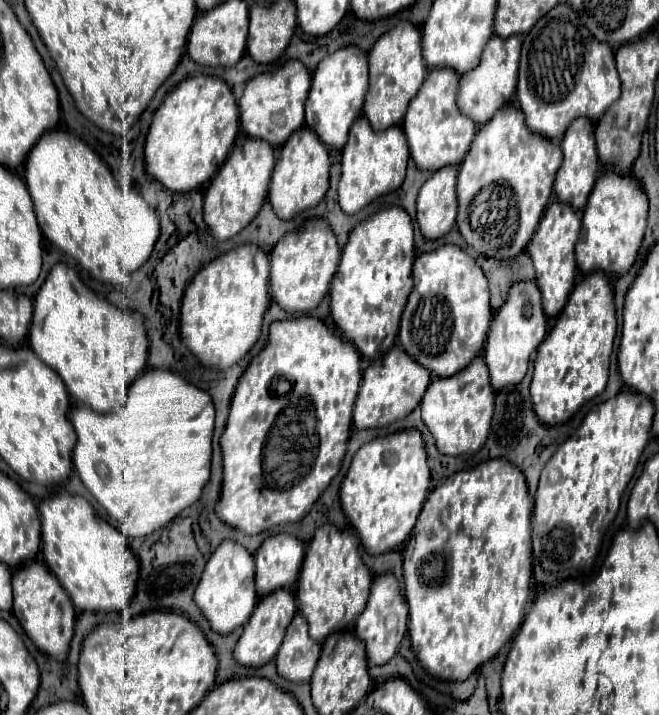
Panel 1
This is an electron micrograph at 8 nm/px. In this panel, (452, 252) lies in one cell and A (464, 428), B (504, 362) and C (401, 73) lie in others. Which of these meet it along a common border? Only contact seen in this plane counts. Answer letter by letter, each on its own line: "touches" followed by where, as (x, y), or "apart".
A: touches (459, 370)
B: touches (487, 332)
C: apart

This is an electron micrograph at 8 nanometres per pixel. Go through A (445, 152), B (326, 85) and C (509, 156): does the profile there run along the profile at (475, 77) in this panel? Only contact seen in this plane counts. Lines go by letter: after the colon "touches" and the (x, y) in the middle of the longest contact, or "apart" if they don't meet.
A: touches (459, 106)
B: apart
C: touches (496, 112)

